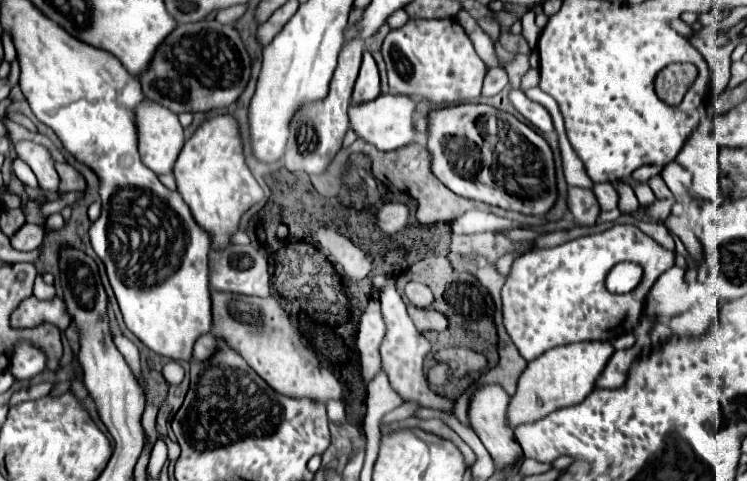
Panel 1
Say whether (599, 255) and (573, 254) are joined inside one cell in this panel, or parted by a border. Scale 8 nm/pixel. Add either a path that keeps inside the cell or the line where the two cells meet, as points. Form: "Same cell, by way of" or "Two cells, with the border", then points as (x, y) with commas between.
Same cell, by way of (587, 257)

